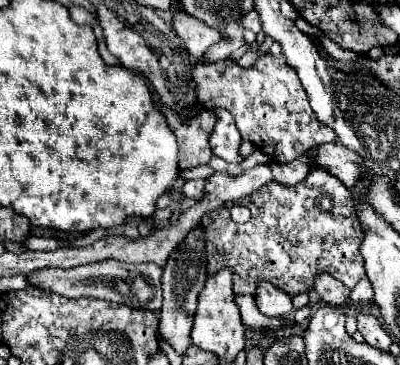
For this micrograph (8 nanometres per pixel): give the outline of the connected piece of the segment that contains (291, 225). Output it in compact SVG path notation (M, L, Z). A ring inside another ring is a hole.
M313 168L309 176L295 184L283 186L273 180L269 188L237 200L237 204L249 206L251 220L235 224L231 220L231 204L209 212L203 220L205 228L205 254L207 274L217 268L233 268L233 292L253 294L257 280L267 280L281 288L289 296L309 292L313 288L313 276L317 270L329 272L347 288L355 288L365 278L361 260L361 224L353 216L353 200L341 180L329 176L325 168Z

